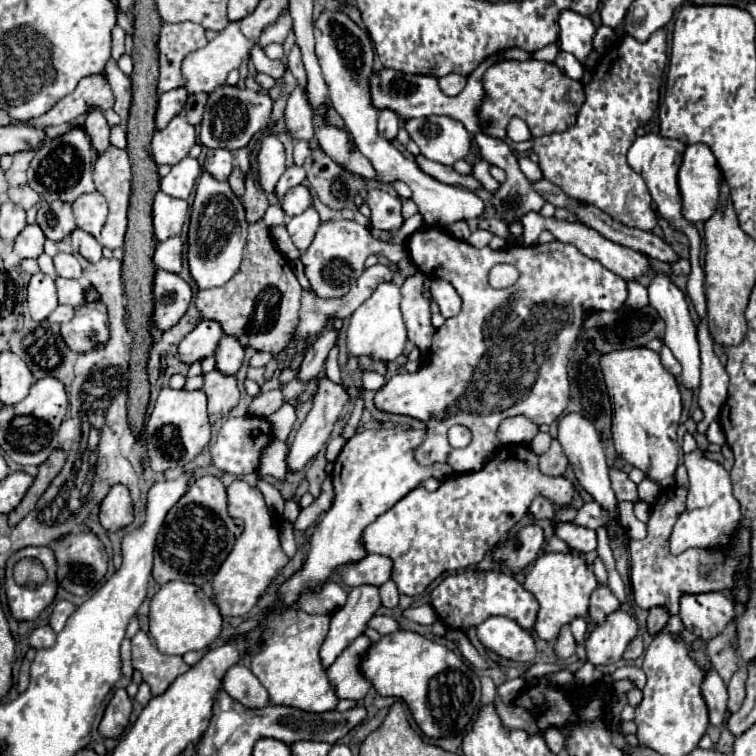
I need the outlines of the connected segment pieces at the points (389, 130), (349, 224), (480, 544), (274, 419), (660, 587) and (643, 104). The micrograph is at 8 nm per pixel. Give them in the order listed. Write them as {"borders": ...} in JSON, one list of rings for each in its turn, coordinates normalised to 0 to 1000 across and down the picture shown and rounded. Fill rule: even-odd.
{"borders":[[[[503,146],[500,148],[500,177],[511,185],[521,185],[526,177],[526,167],[529,167],[529,156],[516,148],[516,146]]],[[[439,291],[423,296],[410,328],[399,333],[397,344],[402,349],[402,362],[413,378],[413,384],[423,394],[450,394],[455,392],[463,378],[476,368],[481,360],[481,347],[487,339],[508,339],[516,347],[526,347],[537,341],[534,323],[519,325],[513,320],[497,317],[481,299],[471,296],[468,291]]],[[[664,590],[648,611],[643,611],[635,622],[622,627],[603,627],[590,632],[577,651],[566,651],[563,646],[548,646],[529,664],[524,664],[511,680],[500,683],[484,701],[479,704],[476,720],[489,733],[513,735],[519,741],[519,767],[532,786],[550,788],[558,786],[587,754],[601,757],[608,751],[619,751],[632,746],[669,704],[690,688],[704,661],[717,653],[728,659],[735,669],[751,669],[757,661],[759,643],[746,630],[730,632],[720,630],[712,622],[712,603],[698,590]]],[[[378,532],[378,534],[376,534],[368,545],[362,545],[354,556],[357,556],[357,561],[360,561],[362,577],[365,577],[368,582],[378,585],[381,574],[386,571],[386,563],[389,563],[389,558],[392,558],[392,540]]],[[[884,646],[873,651],[873,659],[862,669],[857,688],[857,709],[852,714],[831,714],[831,741],[833,741],[833,767],[839,799],[849,807],[865,802],[881,804],[886,812],[897,812],[897,799],[905,786],[929,786],[929,783],[963,783],[976,799],[989,799],[992,780],[974,775],[976,759],[987,759],[992,751],[992,698],[979,693],[971,701],[966,720],[960,725],[913,725],[899,735],[886,733],[884,714],[892,690],[907,675],[907,646]]],[[[868,40],[854,56],[841,53],[839,48],[823,48],[802,71],[796,71],[791,87],[786,90],[783,108],[772,111],[775,135],[765,146],[762,164],[743,177],[725,177],[706,183],[704,198],[712,204],[712,220],[722,238],[743,249],[749,259],[765,270],[780,270],[802,280],[825,299],[862,304],[868,299],[868,283],[860,275],[862,259],[844,228],[839,228],[828,214],[828,201],[841,185],[841,169],[852,167],[870,140],[870,122],[876,108],[876,95],[881,87],[881,42]]]]}

